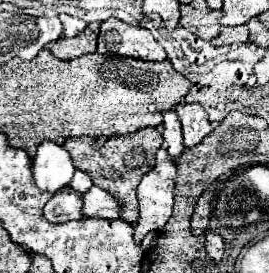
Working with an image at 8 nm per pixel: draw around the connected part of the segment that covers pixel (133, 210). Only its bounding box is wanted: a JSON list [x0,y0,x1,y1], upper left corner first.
[63,128,163,224]

